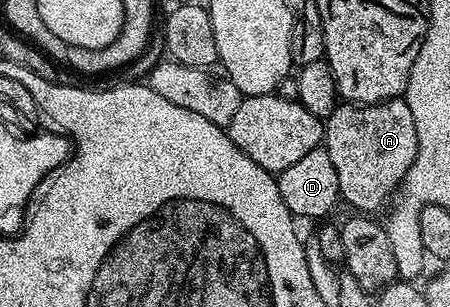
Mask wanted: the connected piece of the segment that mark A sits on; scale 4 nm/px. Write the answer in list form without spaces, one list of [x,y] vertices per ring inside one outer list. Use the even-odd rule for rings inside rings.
[[[402,97],[365,105],[343,102],[324,121],[324,146],[336,169],[339,196],[345,202],[347,199],[359,212],[378,213],[374,211],[380,210],[382,206],[385,208],[391,202],[392,196],[401,188],[402,178],[416,161],[418,138],[416,121],[412,121],[412,109],[408,109]]]

